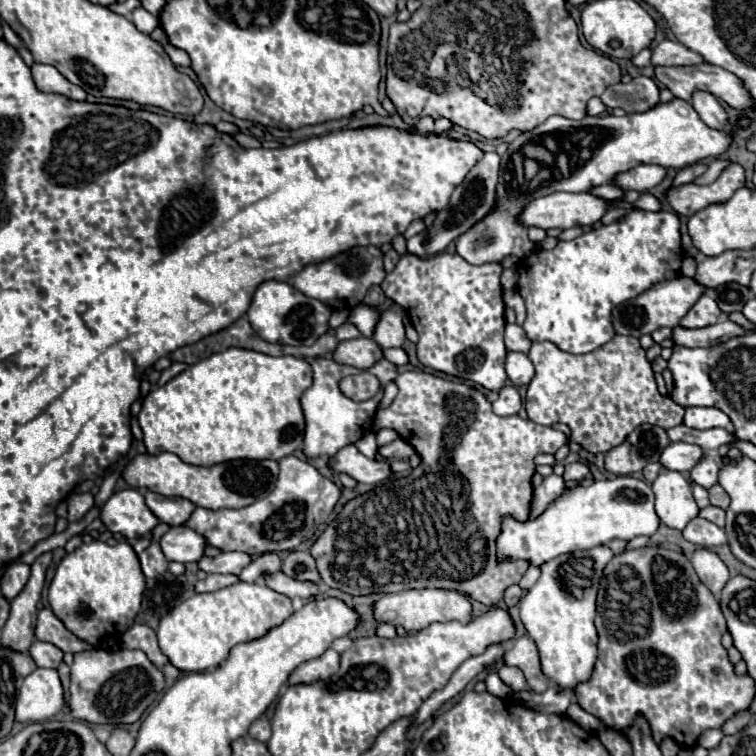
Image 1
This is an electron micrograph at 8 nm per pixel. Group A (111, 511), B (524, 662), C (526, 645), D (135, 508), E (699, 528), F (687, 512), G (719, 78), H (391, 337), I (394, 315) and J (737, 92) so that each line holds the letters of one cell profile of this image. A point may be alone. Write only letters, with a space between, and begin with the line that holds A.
A D
B C
E
F
G J
H I

